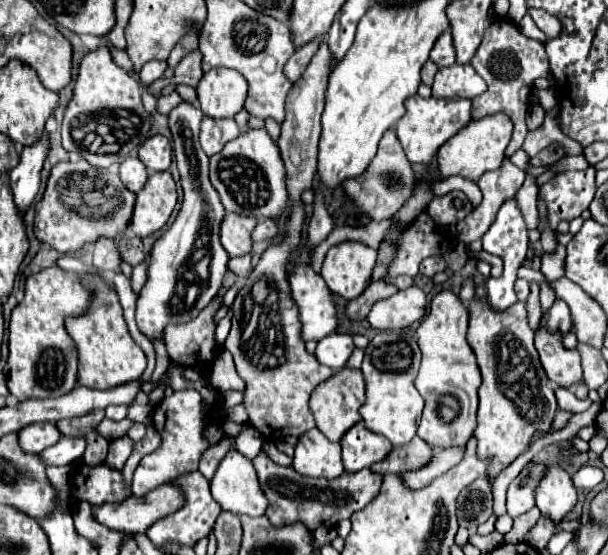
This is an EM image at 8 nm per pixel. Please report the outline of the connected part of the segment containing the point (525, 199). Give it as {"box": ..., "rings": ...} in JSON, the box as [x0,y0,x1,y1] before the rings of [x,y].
{"box":[516,176,538,228],"rings":[[[526,176],[522,188],[516,192],[516,202],[518,202],[518,206],[520,206],[520,212],[522,212],[528,228],[536,228],[536,218],[538,218],[536,194],[538,194],[538,186],[536,186],[534,178]]]}

